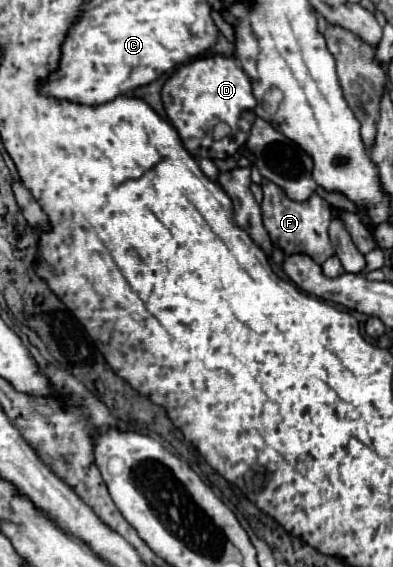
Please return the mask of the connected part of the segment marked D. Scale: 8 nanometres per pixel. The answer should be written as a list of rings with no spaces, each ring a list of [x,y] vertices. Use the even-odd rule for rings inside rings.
[[[205,56],[179,66],[173,72],[173,76],[165,82],[161,90],[161,100],[169,122],[173,124],[173,128],[181,138],[183,148],[193,158],[199,156],[209,160],[213,158],[225,160],[245,144],[255,120],[255,106],[257,106],[247,74],[237,66],[235,58],[225,56]],[[217,122],[229,124],[231,136],[213,142],[211,134]]]

